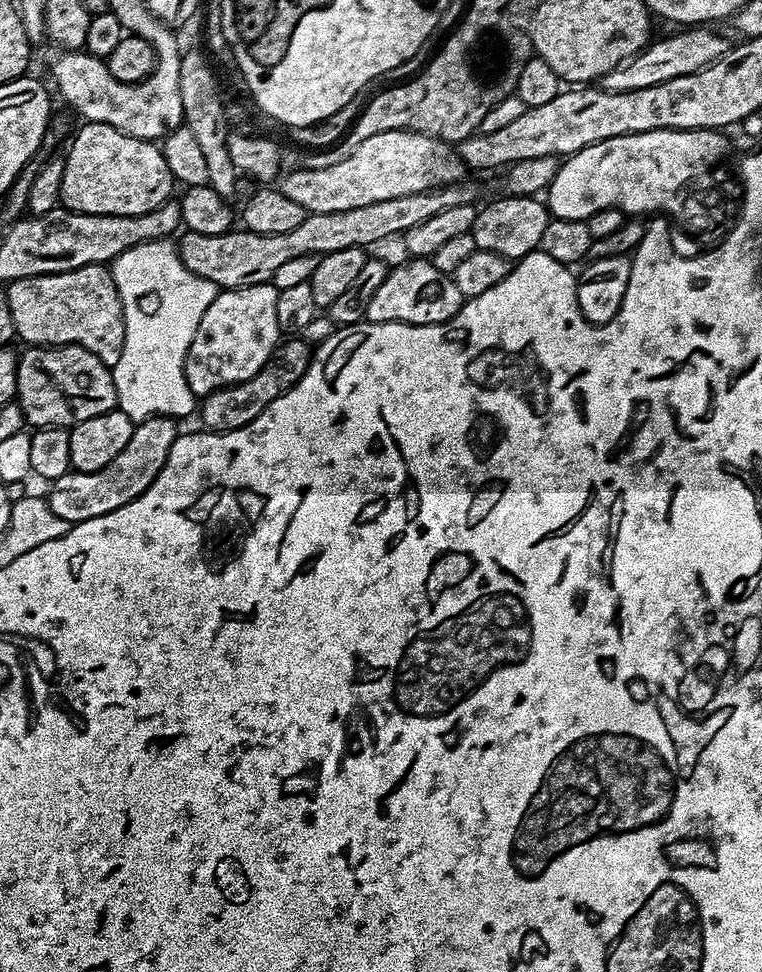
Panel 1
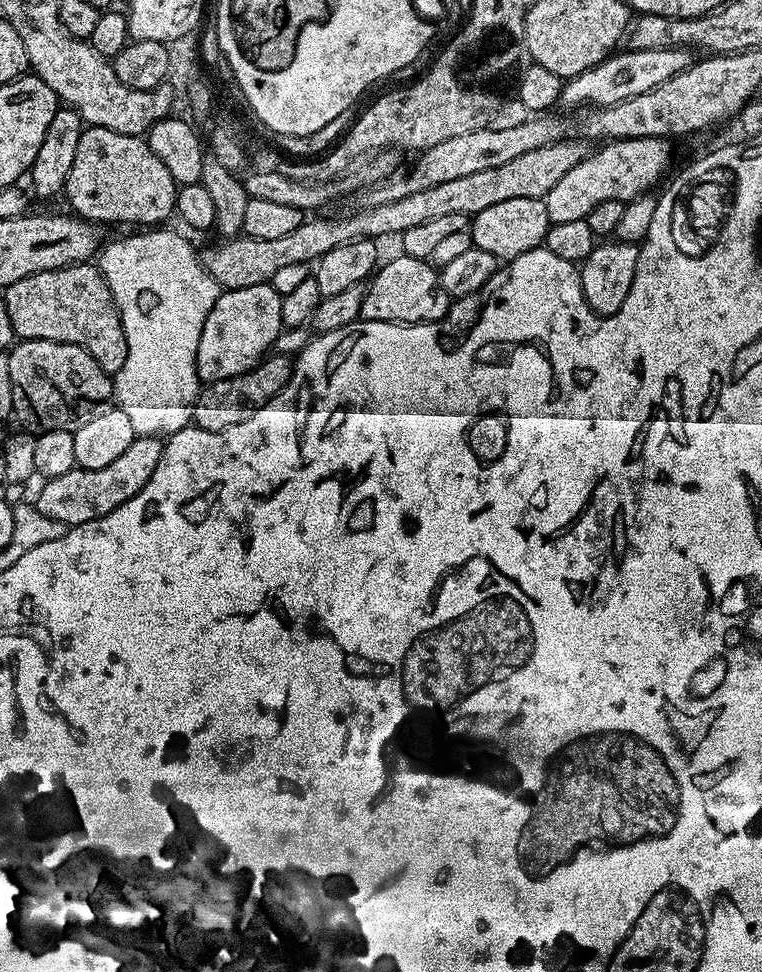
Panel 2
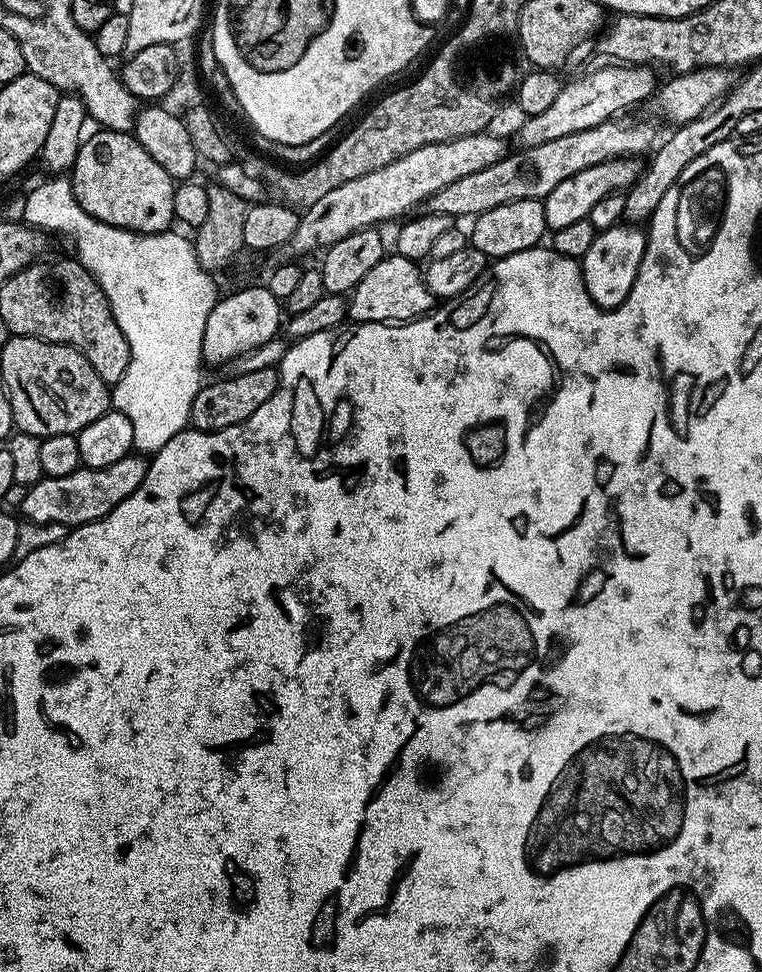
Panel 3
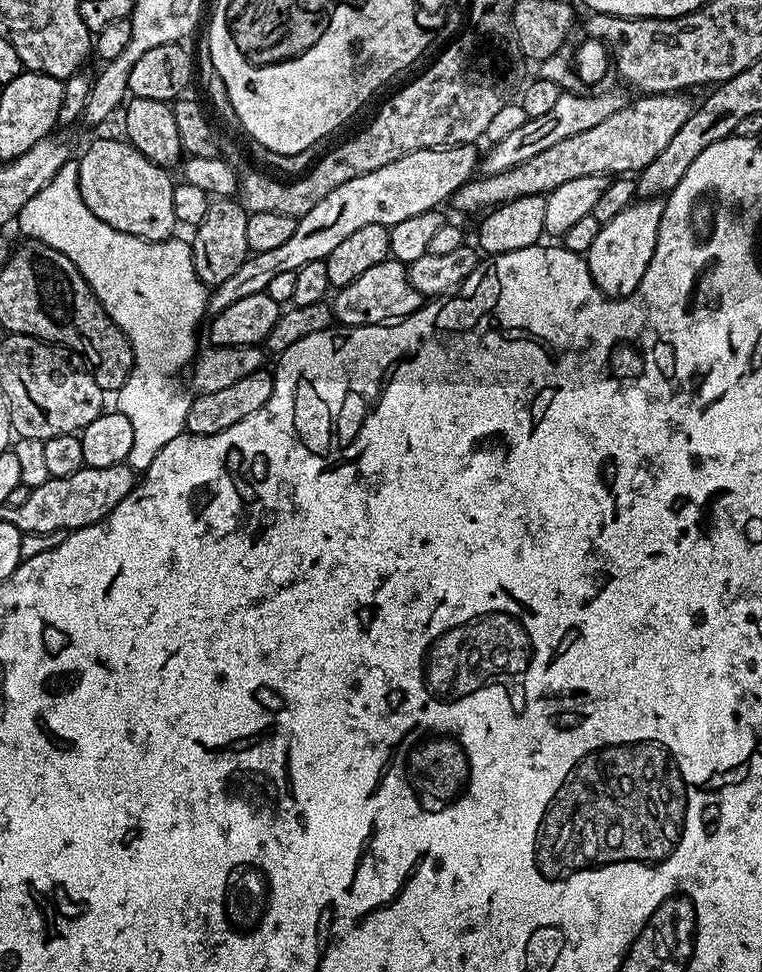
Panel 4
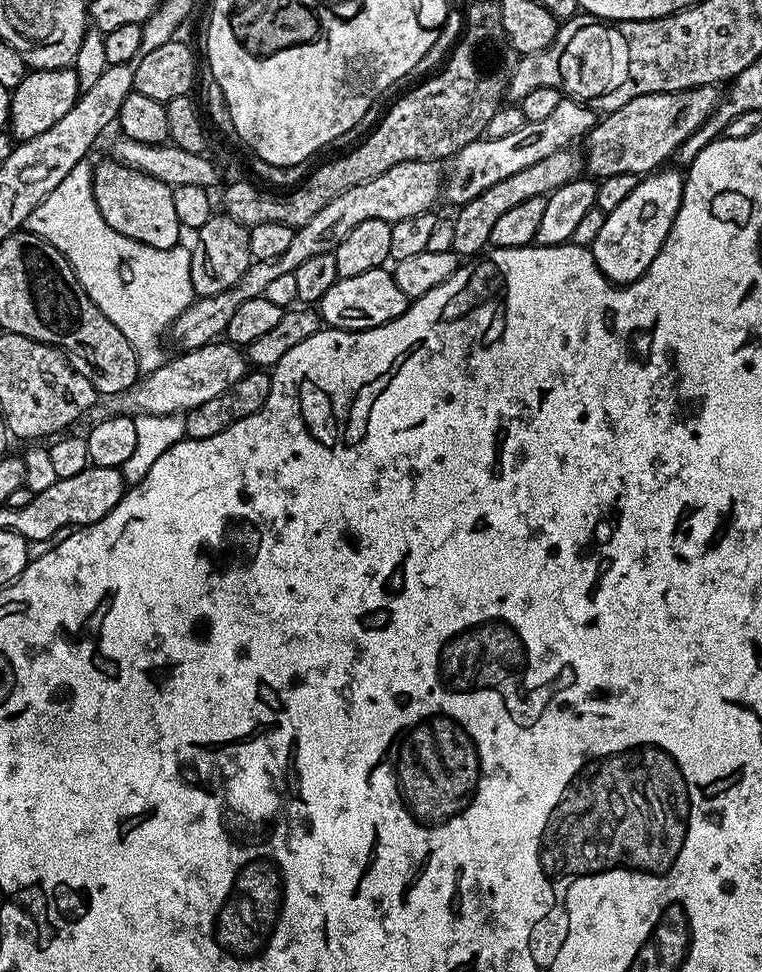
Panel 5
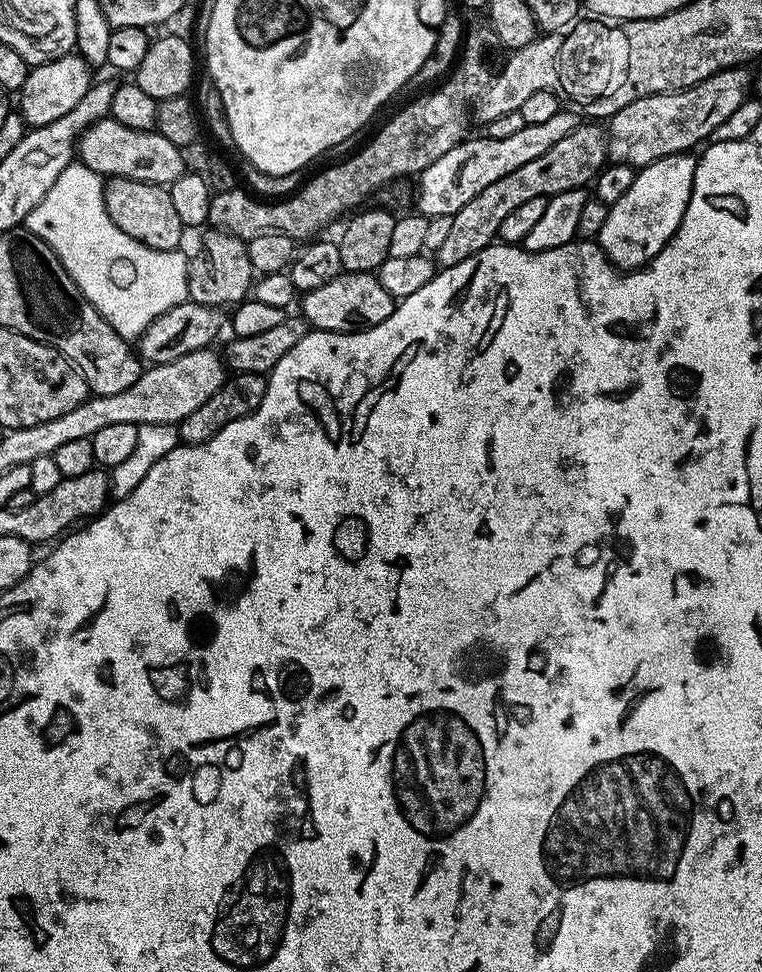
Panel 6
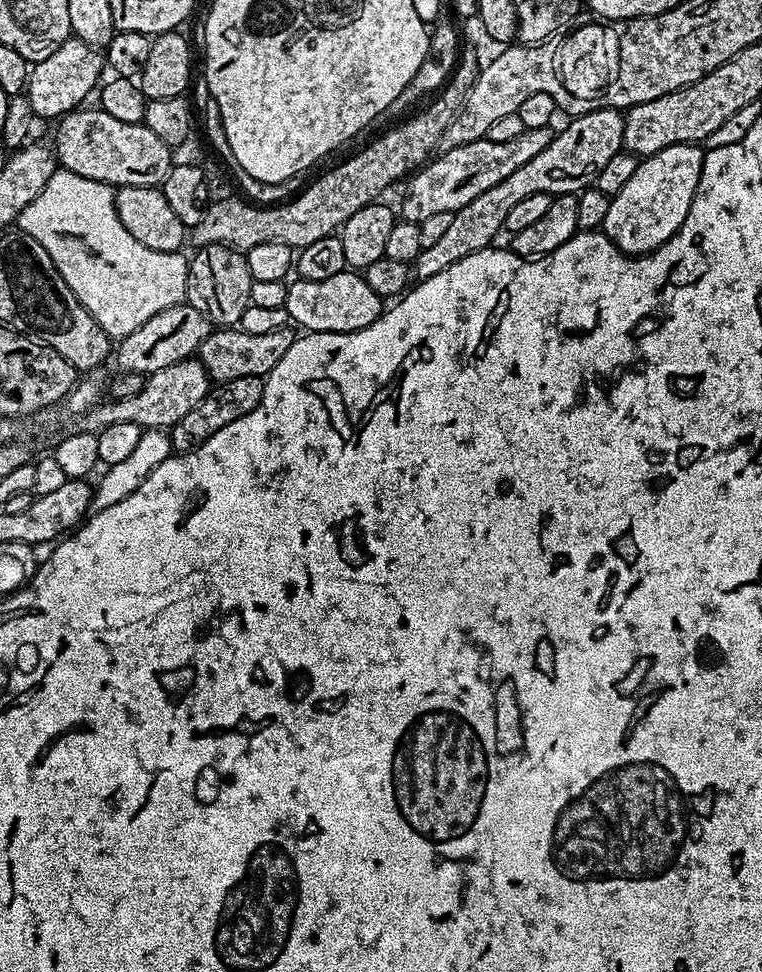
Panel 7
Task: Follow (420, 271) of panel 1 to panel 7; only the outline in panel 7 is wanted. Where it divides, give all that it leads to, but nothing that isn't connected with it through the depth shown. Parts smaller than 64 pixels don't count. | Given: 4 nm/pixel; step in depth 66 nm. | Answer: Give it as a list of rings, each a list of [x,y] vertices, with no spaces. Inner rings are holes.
[[[345,270],[334,274],[334,278],[325,278],[322,282],[310,282],[299,278],[293,279],[288,284],[285,310],[288,311],[288,319],[293,325],[301,324],[305,333],[309,332],[357,332],[366,326],[370,326],[385,311],[385,301],[365,282],[363,275],[356,270]]]

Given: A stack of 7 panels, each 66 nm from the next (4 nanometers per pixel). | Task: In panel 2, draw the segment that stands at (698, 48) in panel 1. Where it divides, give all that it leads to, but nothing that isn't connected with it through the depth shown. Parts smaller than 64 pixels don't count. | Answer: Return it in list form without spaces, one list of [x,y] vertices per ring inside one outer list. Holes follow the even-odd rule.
[[[633,47],[633,52],[617,51],[577,76],[569,76],[564,80],[564,89],[560,95],[560,104],[568,110],[576,110],[581,106],[605,108],[618,102],[626,102],[626,98],[634,98],[634,94],[646,94],[646,90],[654,90],[654,86],[662,86],[666,78],[674,78],[674,74],[682,74],[694,63],[694,56],[687,48],[649,48]]]

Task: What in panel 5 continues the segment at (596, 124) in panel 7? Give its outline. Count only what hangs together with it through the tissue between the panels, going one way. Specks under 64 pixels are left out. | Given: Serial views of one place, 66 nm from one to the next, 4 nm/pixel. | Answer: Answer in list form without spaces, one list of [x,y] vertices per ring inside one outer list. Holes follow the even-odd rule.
[[[571,147],[558,150],[558,154],[550,154],[550,158],[542,158],[542,162],[534,162],[534,166],[526,166],[526,170],[518,170],[518,174],[510,174],[510,178],[502,178],[502,182],[494,182],[494,186],[490,186],[490,190],[482,190],[478,198],[459,205],[455,209],[456,216],[451,217],[454,226],[452,251],[461,258],[479,257],[489,247],[490,230],[494,230],[494,222],[498,222],[498,218],[502,218],[506,210],[518,206],[518,202],[526,202],[526,198],[548,196],[554,190],[566,186],[566,182],[581,179],[586,168],[584,157],[579,151],[572,151]]]

